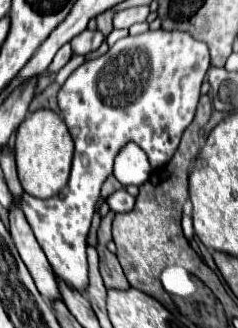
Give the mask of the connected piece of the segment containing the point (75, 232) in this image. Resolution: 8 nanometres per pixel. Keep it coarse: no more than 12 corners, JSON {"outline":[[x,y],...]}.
{"outline":[[158,29],[82,63],[58,105],[66,199],[22,193],[54,273],[88,283],[86,237],[114,155],[154,169],[194,121],[206,43]]}

